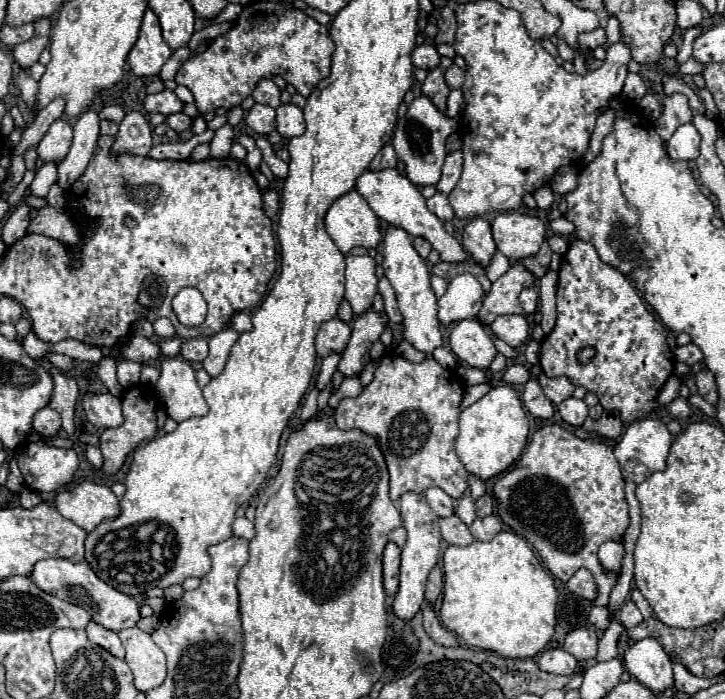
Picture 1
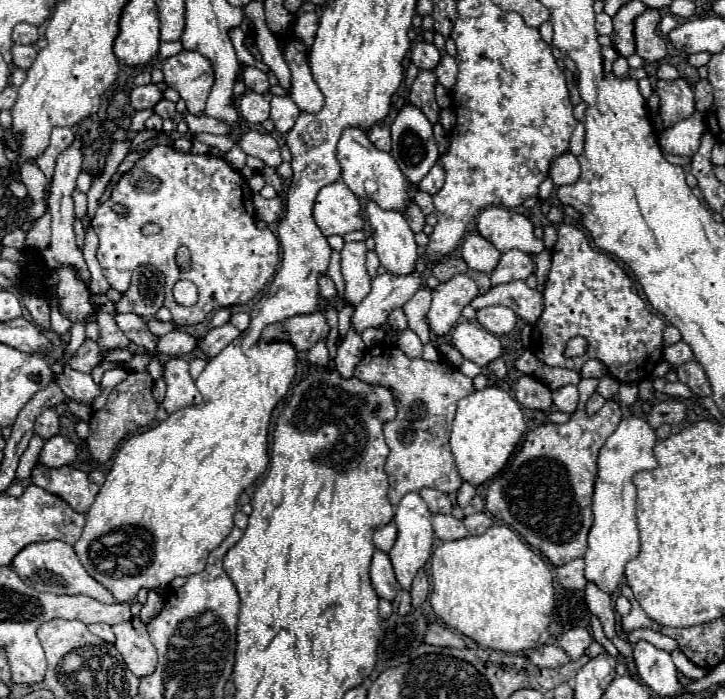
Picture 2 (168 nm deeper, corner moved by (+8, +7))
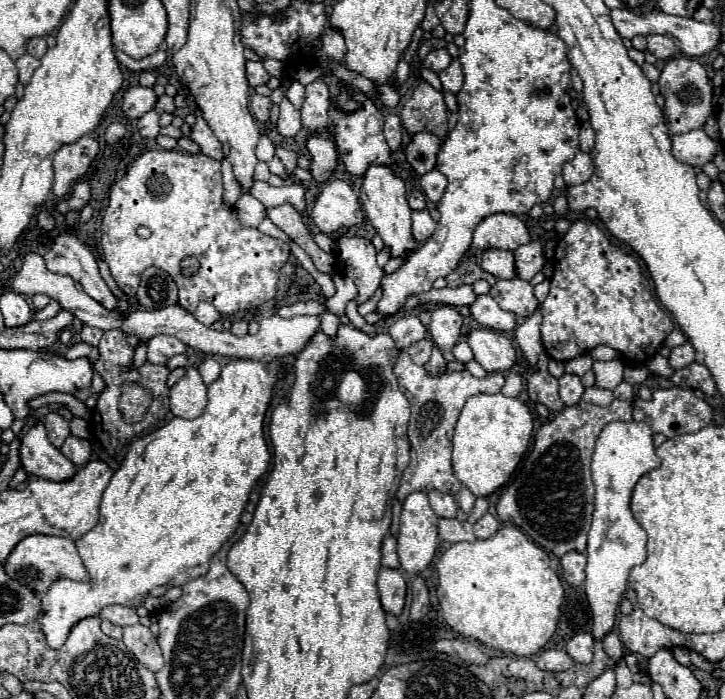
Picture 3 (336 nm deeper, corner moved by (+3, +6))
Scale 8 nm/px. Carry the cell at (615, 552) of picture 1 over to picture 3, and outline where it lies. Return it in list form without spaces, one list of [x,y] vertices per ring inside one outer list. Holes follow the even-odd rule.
[[[612,422],[608,424],[598,440],[592,458],[592,480],[596,486],[594,498],[594,518],[588,532],[588,564],[586,564],[586,598],[594,616],[592,634],[596,640],[602,640],[606,632],[614,626],[616,608],[628,586],[628,572],[646,560],[646,542],[648,536],[644,528],[636,522],[630,510],[630,498],[636,482],[646,472],[660,466],[652,444],[652,430],[646,422]]]

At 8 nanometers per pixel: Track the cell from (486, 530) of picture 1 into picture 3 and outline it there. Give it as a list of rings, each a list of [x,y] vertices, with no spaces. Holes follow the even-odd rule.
[[[484,514],[476,524],[474,524],[474,532],[478,538],[490,538],[498,532],[500,522],[492,516],[492,514]]]

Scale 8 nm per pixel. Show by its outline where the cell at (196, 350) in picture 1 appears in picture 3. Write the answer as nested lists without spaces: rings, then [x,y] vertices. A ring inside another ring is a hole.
[[[154,336],[148,340],[148,362],[150,364],[166,364],[168,358],[176,354],[184,354],[186,344],[174,336]]]

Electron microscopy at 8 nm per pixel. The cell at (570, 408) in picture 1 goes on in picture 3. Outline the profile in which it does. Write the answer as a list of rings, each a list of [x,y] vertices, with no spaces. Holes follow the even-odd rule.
[[[564,374],[558,378],[558,388],[560,388],[560,398],[566,406],[574,406],[580,402],[582,394],[584,394],[584,386],[580,382],[578,376],[574,374]]]

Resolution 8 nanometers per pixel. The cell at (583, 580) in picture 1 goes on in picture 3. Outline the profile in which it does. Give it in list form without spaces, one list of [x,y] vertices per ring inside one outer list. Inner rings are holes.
[[[570,552],[566,556],[562,556],[562,578],[570,584],[570,586],[582,586],[584,584],[584,568],[586,568],[586,556],[580,552]]]

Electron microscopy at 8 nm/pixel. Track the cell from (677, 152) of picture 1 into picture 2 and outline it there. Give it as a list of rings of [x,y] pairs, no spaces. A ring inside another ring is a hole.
[[[695,111],[689,119],[675,123],[659,135],[659,145],[665,153],[693,157],[699,149],[699,139],[705,129],[705,115]]]

